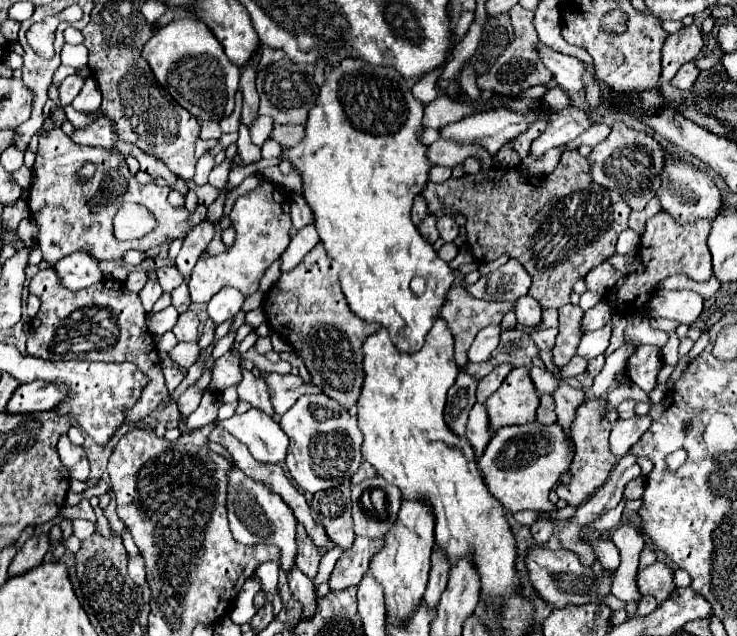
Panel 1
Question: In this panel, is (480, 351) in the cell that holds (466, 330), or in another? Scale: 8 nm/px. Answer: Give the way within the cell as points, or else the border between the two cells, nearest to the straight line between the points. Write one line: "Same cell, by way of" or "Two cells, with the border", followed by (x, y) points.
Two cells, with the border (465, 359), (476, 335), (482, 329), (492, 325), (500, 326)

